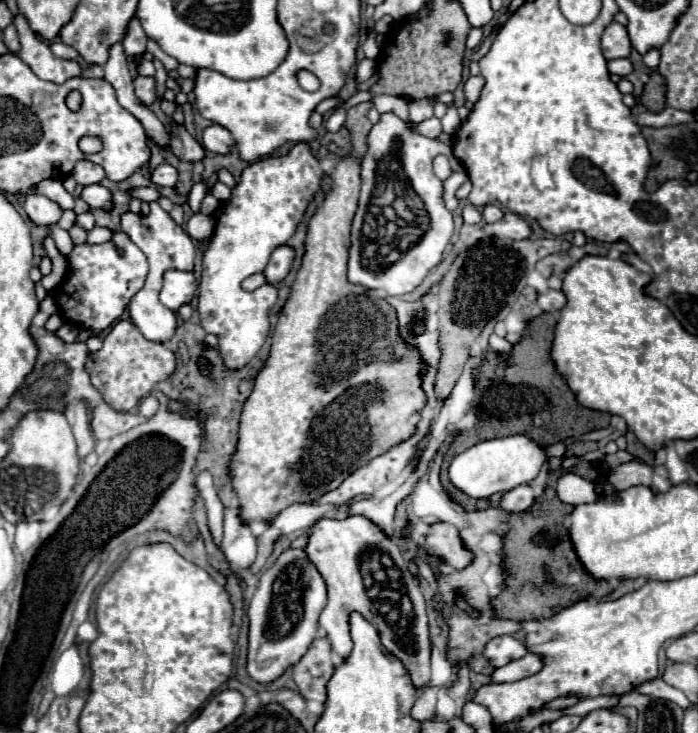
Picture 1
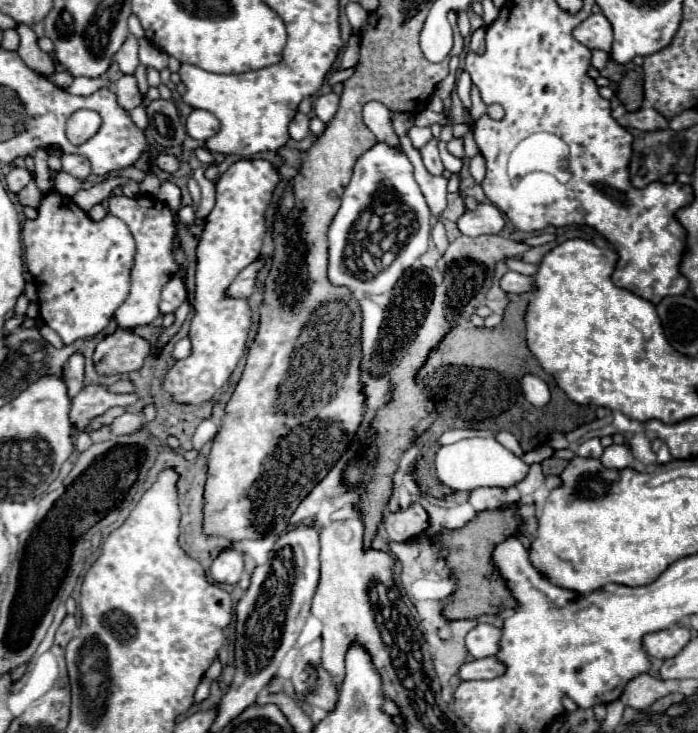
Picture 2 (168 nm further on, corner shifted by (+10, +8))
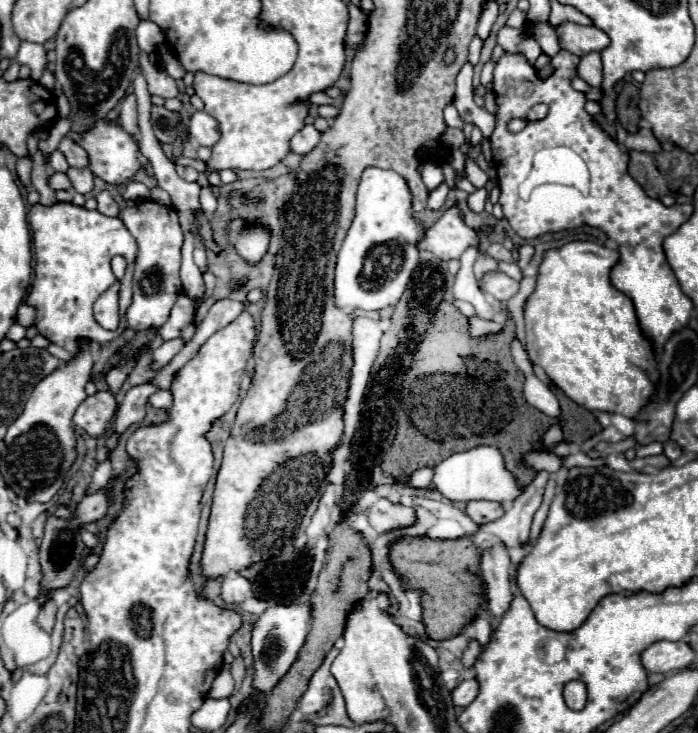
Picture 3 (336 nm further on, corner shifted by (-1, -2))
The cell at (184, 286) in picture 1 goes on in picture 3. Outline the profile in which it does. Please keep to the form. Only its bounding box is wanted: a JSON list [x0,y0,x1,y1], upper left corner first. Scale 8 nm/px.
[158,296,194,340]

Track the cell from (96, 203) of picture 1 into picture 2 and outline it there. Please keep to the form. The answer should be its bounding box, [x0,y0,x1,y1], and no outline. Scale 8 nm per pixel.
[55,172,91,196]

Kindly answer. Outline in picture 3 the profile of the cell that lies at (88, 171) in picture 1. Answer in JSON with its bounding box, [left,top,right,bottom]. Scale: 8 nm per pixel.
[66,168,94,194]

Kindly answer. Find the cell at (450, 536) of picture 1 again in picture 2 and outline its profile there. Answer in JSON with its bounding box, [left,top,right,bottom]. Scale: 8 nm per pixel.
[383,502,427,542]

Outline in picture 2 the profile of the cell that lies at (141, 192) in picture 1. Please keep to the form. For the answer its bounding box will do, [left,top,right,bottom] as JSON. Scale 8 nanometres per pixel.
[73,178,119,212]

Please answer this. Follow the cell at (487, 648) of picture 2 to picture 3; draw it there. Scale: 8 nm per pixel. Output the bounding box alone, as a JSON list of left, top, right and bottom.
[470,616,492,648]

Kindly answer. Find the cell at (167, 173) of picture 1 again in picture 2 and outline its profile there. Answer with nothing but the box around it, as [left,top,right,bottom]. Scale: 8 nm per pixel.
[155,154,181,174]

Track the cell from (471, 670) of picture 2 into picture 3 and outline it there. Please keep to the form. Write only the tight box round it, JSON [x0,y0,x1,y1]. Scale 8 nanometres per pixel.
[452,678,480,706]

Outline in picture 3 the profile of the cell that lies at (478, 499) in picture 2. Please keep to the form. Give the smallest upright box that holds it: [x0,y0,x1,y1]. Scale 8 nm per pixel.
[466,500,504,524]

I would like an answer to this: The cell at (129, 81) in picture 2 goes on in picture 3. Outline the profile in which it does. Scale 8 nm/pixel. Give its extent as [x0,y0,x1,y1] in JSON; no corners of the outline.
[120,94,138,136]

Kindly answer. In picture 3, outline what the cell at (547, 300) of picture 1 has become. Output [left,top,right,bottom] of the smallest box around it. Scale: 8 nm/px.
[480,272,520,302]

